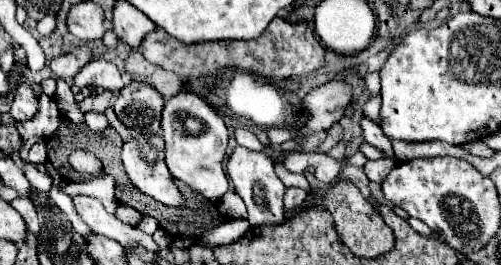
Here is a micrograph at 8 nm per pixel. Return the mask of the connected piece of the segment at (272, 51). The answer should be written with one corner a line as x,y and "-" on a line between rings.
275,18
259,40
219,40
219,42
183,44
177,38
165,34
165,30
155,28
143,38
141,50
151,64
171,70
185,80
217,74
223,68
239,68
245,72
255,72
263,78
287,80
287,78
299,78
303,74
317,72
323,68
323,62
325,62
323,58
325,48
315,38
309,24
307,22
289,24
281,18

